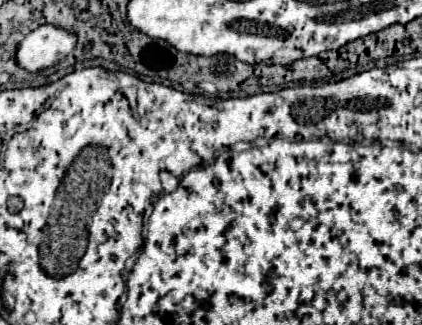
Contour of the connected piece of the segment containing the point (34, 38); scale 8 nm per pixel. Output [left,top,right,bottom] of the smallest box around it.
[16,25,78,71]

